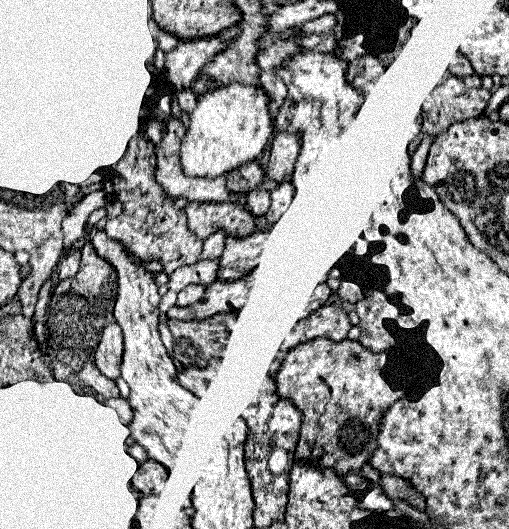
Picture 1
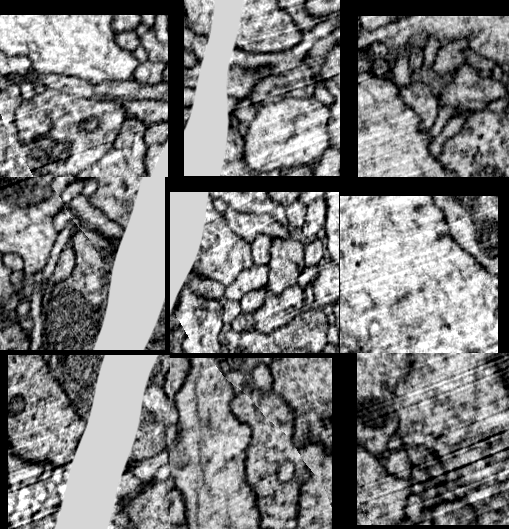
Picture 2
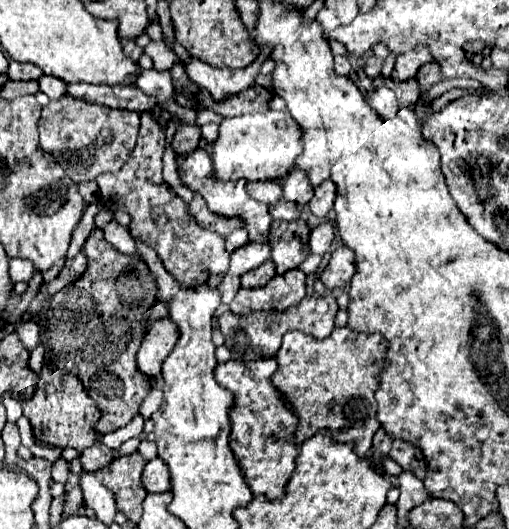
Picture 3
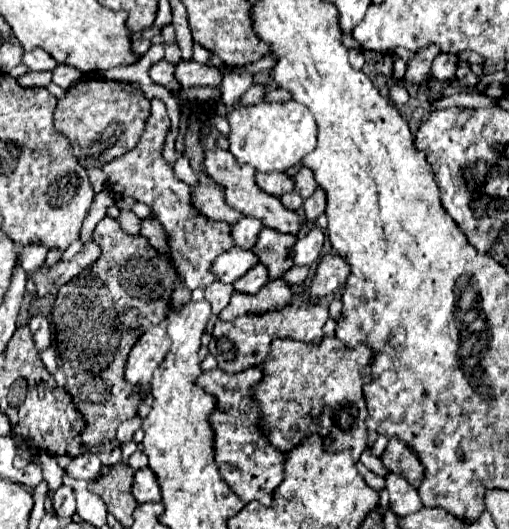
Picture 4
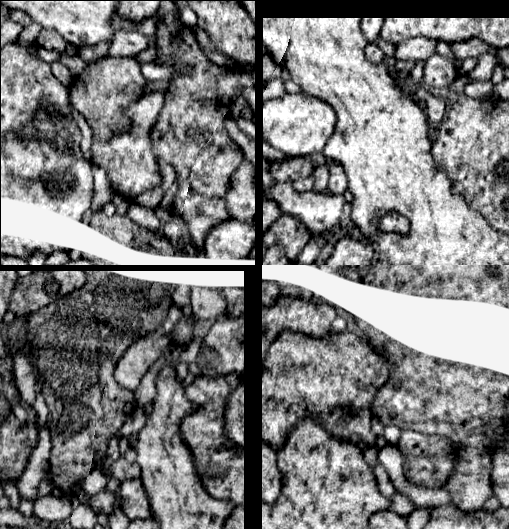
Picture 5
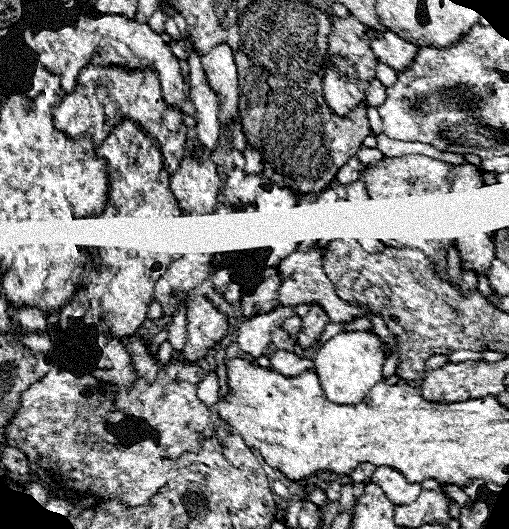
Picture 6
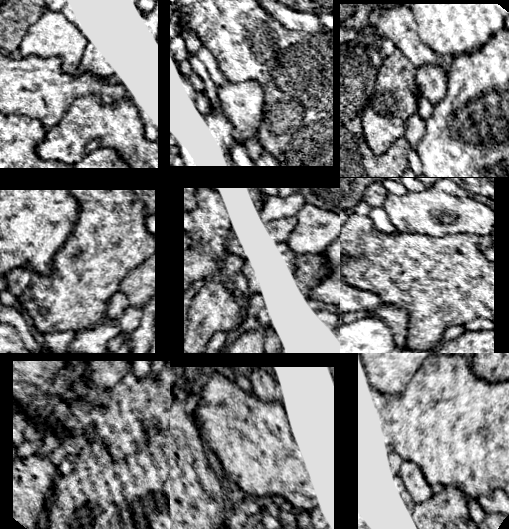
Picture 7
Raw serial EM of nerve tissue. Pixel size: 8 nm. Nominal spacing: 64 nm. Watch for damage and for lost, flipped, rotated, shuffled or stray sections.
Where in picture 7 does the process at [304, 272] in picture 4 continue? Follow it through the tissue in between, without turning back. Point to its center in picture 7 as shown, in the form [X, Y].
[233, 263]

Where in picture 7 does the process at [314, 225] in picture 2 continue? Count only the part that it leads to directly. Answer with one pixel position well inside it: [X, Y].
[264, 386]

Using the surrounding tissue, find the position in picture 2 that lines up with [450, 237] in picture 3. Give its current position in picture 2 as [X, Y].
[439, 259]

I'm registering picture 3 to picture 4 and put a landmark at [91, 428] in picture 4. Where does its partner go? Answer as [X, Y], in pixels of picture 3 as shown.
[102, 419]

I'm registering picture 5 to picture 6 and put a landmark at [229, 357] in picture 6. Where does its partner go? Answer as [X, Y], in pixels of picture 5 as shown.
[359, 220]

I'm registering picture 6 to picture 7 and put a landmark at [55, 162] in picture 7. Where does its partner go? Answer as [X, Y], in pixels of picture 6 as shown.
[84, 138]

